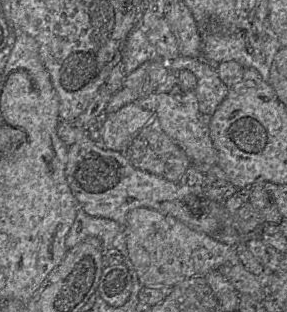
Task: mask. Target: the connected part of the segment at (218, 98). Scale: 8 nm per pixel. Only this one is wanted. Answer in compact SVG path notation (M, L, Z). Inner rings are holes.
M179 56L167 62L171 72L191 71L197 78L194 92L198 99L199 110L209 118L228 94L229 87L220 79L216 66L202 58Z

